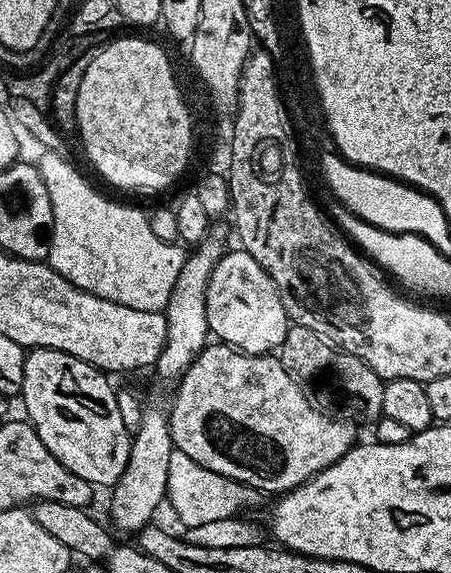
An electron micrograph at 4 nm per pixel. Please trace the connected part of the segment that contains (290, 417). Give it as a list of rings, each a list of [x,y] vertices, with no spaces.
[[[217,341],[207,344],[207,347],[197,355],[196,361],[189,366],[188,370],[182,375],[182,378],[179,379],[177,387],[178,389],[174,395],[172,405],[170,404],[168,411],[169,427],[172,433],[174,447],[182,451],[182,453],[185,453],[186,456],[193,459],[193,461],[198,463],[202,468],[212,470],[222,476],[252,486],[266,495],[271,495],[271,493],[283,495],[289,491],[293,491],[301,484],[306,483],[307,480],[318,472],[322,472],[324,469],[335,464],[336,461],[346,455],[357,442],[355,427],[357,424],[353,420],[340,419],[337,416],[329,416],[325,412],[319,411],[303,393],[302,387],[299,386],[293,377],[287,373],[287,370],[284,369],[281,358],[273,354],[244,354],[242,351],[228,346],[226,343],[219,343]]]

